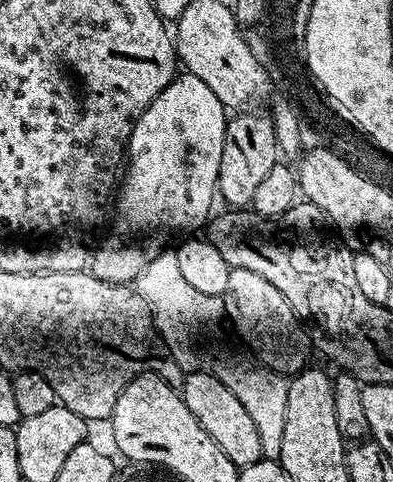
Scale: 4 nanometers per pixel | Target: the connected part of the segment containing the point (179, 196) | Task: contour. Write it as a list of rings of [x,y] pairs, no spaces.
[[[188,73],[174,77],[158,93],[155,101],[151,101],[151,105],[147,105],[147,109],[137,116],[127,148],[129,176],[126,179],[124,176],[123,186],[115,203],[117,232],[107,236],[95,247],[91,255],[91,274],[108,283],[132,284],[137,275],[143,273],[143,269],[147,269],[149,262],[159,254],[161,239],[191,226],[192,223],[204,224],[210,218],[214,210],[212,207],[217,190],[217,174],[223,157],[226,122],[227,109],[221,104],[219,97],[215,97],[215,93],[211,93],[211,89],[207,89],[207,85],[199,81],[199,77]]]

